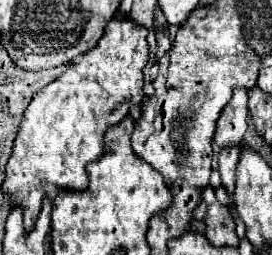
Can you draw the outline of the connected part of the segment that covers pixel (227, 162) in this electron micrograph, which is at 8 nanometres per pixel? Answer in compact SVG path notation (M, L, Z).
M224 146L224 150L220 152L220 176L222 176L222 184L228 188L228 192L234 192L234 180L236 180L236 166L240 160L240 146Z

